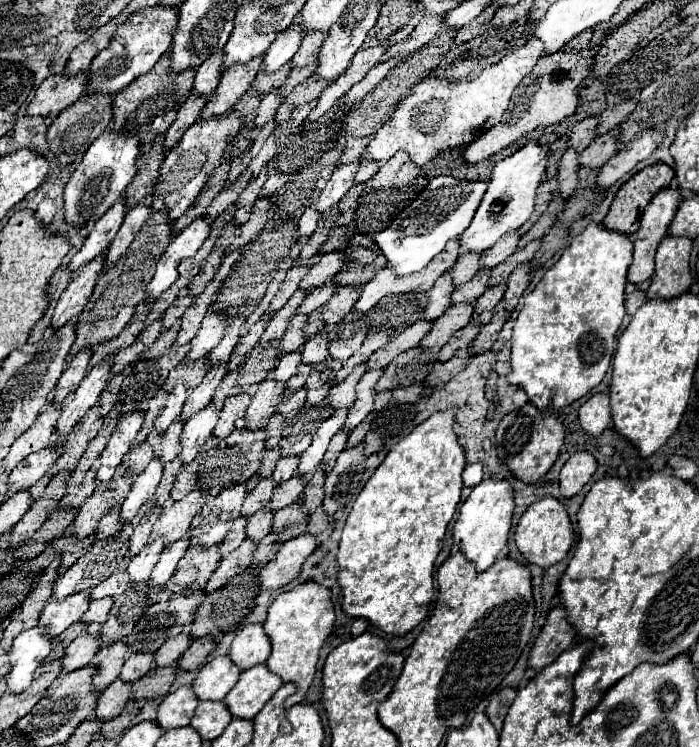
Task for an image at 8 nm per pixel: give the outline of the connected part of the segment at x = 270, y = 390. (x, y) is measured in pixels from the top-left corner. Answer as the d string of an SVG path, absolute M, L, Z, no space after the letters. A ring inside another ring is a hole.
M270 379L260 383L260 387L252 395L252 401L250 401L246 415L244 415L244 427L248 431L258 431L268 423L276 405L282 401L284 387L286 387L284 383L272 383Z

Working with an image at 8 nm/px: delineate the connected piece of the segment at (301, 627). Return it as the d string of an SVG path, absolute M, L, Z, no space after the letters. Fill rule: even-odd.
M306 581L296 585L294 589L280 593L270 609L268 609L268 617L264 621L264 631L270 637L272 643L272 653L266 661L266 665L270 667L270 671L274 671L276 675L280 675L284 679L284 683L294 681L298 685L298 691L294 695L290 695L284 701L284 707L292 707L296 701L304 701L304 695L308 691L308 687L312 685L314 673L316 673L316 665L318 665L318 657L320 657L320 649L326 641L326 637L332 633L334 627L334 605L332 605L332 591L316 581Z

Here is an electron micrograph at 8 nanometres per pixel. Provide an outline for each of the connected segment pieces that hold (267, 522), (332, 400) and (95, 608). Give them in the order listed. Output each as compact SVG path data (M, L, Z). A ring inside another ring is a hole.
M266 507L260 509L258 513L254 513L252 517L248 517L248 525L246 525L246 539L258 543L260 539L264 539L270 533L272 527L272 517L274 513L268 511Z
M362 363L362 365L354 367L354 371L352 371L342 383L330 387L328 397L326 397L328 407L332 407L334 411L348 409L350 403L352 403L352 399L354 399L354 385L360 381L360 377L362 377L364 373L366 373L366 367L364 367L364 363Z
M104 597L104 599L98 599L98 601L92 601L88 611L82 615L82 623L86 625L92 625L92 623L104 623L104 619L108 617L110 613L110 607L112 607L112 597Z

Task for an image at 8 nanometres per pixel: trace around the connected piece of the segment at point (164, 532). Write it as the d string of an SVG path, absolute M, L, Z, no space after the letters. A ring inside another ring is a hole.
M188 493L184 499L166 503L158 521L154 523L154 529L150 533L150 541L164 539L166 543L174 543L182 539L188 533L192 517L200 511L200 507L206 503L208 497L202 497L200 493Z

